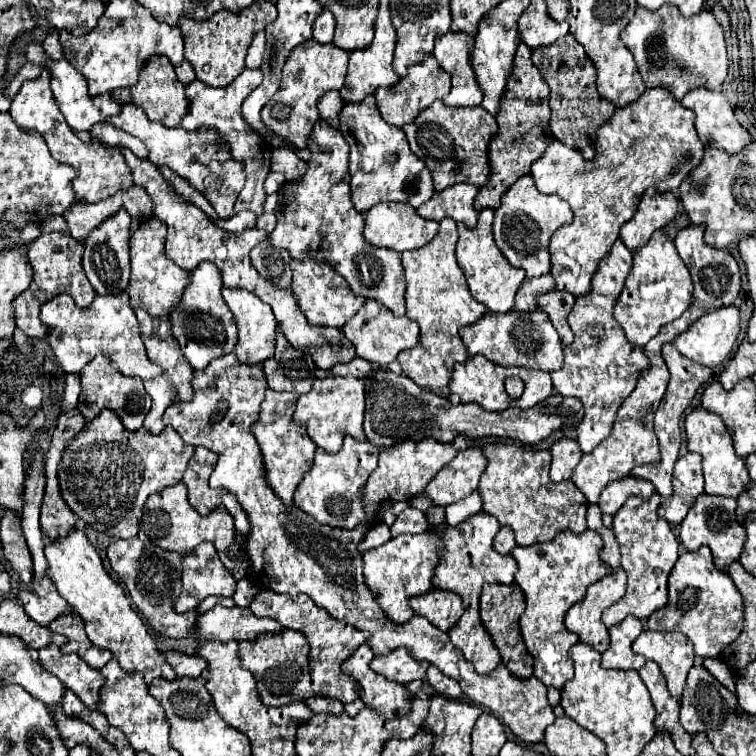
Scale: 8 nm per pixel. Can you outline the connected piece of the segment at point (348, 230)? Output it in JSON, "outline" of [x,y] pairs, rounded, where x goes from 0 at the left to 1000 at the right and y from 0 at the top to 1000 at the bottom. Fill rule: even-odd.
{"outline":[[[422,157],[409,179],[411,210],[406,213],[406,229],[396,239],[380,242],[369,250],[369,269],[364,274],[366,300],[356,311],[361,327],[382,332],[388,343],[411,340],[417,345],[433,345],[451,366],[456,366],[462,382],[483,396],[499,396],[522,417],[536,414],[536,358],[530,353],[530,335],[517,329],[499,329],[480,313],[480,282],[475,282],[462,255],[462,192],[448,171],[440,171],[433,160]],[[425,308],[419,332],[411,332],[414,311]]]}

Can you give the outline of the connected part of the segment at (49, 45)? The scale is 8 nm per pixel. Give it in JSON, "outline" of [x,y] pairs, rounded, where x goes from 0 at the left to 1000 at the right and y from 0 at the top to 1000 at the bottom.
{"outline":[[[67,36],[67,38],[62,38],[62,49],[60,49],[60,54],[57,54],[57,62],[60,62],[60,70],[65,70],[67,75],[73,75],[73,78],[81,78],[83,75],[83,67],[81,67],[81,60],[78,60],[78,49],[75,49],[78,44]]]}

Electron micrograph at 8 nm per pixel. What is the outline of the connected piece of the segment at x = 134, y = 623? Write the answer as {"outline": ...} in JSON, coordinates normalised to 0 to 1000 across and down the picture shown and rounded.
{"outline":[[[97,700],[91,708],[75,710],[67,718],[62,718],[60,739],[65,745],[62,750],[65,766],[73,771],[78,787],[112,821],[112,835],[123,853],[134,858],[144,858],[165,888],[192,890],[194,903],[200,903],[205,896],[231,898],[229,882],[208,861],[205,848],[194,837],[192,824],[171,800],[163,776],[155,774],[139,755],[128,726],[118,718],[110,700]]]}

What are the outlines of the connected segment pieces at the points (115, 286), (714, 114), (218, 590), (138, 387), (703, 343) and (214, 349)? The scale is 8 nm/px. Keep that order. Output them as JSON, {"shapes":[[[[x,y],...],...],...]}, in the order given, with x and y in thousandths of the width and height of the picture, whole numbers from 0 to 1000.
{"shapes":[[[[157,276],[149,287],[142,287],[134,298],[128,298],[128,303],[123,303],[110,321],[110,356],[131,390],[160,388],[171,377],[171,298],[171,282],[165,276]]],[[[922,115],[914,118],[903,134],[901,134],[909,144],[917,144],[922,157],[919,157],[919,171],[925,176],[925,184],[933,194],[948,194],[948,197],[959,197],[962,202],[978,202],[985,197],[985,192],[993,187],[993,179],[988,176],[988,171],[980,168],[980,163],[972,157],[970,152],[970,142],[964,139],[964,134],[956,128],[956,123],[951,120],[938,120],[933,115]]],[[[266,718],[261,726],[255,726],[255,731],[245,734],[239,745],[242,779],[229,798],[234,811],[258,806],[261,798],[274,787],[306,790],[311,784],[311,766],[306,755],[300,755],[292,745],[282,718]]],[[[128,470],[118,483],[112,483],[104,493],[107,499],[107,522],[102,541],[110,546],[112,554],[123,554],[134,541],[149,541],[163,562],[176,570],[189,562],[192,549],[200,541],[200,525],[189,515],[189,504],[184,499],[168,499],[149,488],[147,478],[139,470]]],[[[964,403],[964,406],[954,406],[943,414],[930,417],[927,422],[922,422],[906,440],[896,443],[890,456],[901,470],[906,470],[933,485],[951,485],[964,472],[975,443],[978,443],[978,409],[972,403]]],[[[266,348],[261,356],[250,358],[250,380],[245,380],[239,398],[226,409],[226,440],[234,448],[245,475],[261,491],[271,488],[282,475],[295,472],[308,464],[313,454],[313,433],[308,414],[292,393],[292,364],[282,348]]]]}

